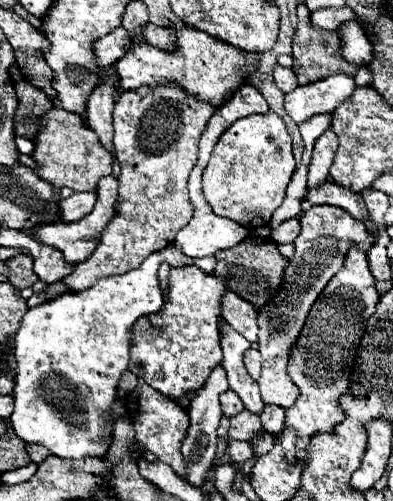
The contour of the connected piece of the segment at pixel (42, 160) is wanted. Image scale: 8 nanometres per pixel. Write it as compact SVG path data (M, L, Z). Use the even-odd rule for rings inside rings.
M54 106L42 116L42 124L32 142L34 152L30 156L38 164L34 172L52 188L68 186L74 192L94 192L98 180L112 174L114 156L110 156L110 152L102 148L98 136L84 124L80 114L64 112L60 106Z

